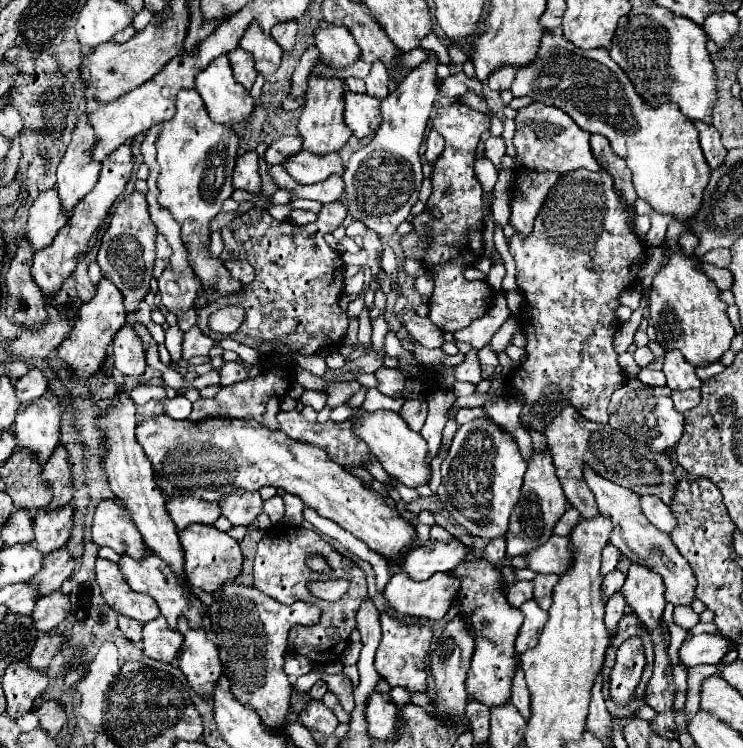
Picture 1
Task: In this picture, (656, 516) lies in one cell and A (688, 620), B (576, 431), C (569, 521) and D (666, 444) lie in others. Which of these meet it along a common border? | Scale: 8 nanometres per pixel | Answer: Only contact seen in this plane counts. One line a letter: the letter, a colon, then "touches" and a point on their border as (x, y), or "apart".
A: apart
B: touches (655, 496)
C: apart
D: apart

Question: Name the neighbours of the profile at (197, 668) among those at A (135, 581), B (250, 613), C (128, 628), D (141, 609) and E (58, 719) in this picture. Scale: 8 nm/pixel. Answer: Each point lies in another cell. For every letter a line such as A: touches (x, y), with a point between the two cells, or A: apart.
A: touches (188, 622)
B: touches (217, 650)
C: apart
D: apart
E: apart

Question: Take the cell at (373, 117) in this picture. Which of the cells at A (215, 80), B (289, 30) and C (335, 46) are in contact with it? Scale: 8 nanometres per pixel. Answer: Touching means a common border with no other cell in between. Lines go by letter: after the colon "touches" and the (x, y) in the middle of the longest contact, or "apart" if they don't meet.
A: apart
B: apart
C: apart

